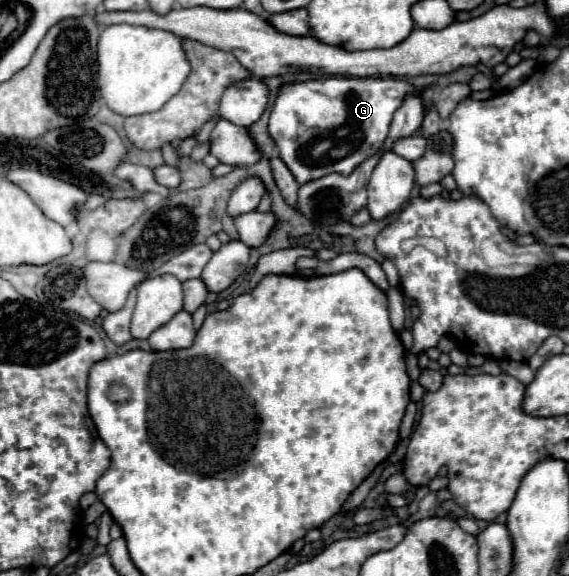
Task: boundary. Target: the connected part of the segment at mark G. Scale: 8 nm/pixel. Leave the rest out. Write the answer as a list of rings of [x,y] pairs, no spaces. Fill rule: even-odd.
[[[325,77],[283,85],[273,105],[269,133],[281,149],[279,157],[301,185],[329,173],[349,175],[383,147],[395,109],[413,89],[407,81],[391,77]]]

